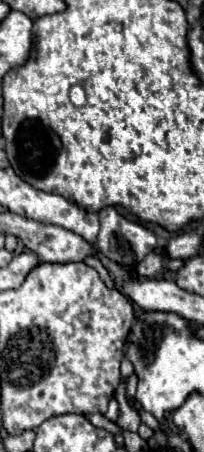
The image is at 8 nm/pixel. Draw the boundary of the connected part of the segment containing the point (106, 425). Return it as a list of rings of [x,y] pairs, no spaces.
[[[94,413],[94,415],[86,415],[88,417],[88,421],[94,425],[94,427],[98,427],[98,429],[106,429],[106,431],[110,431],[110,433],[122,433],[122,429],[116,425],[116,423],[112,423],[112,421],[108,421],[104,415],[100,415],[100,413]]]

